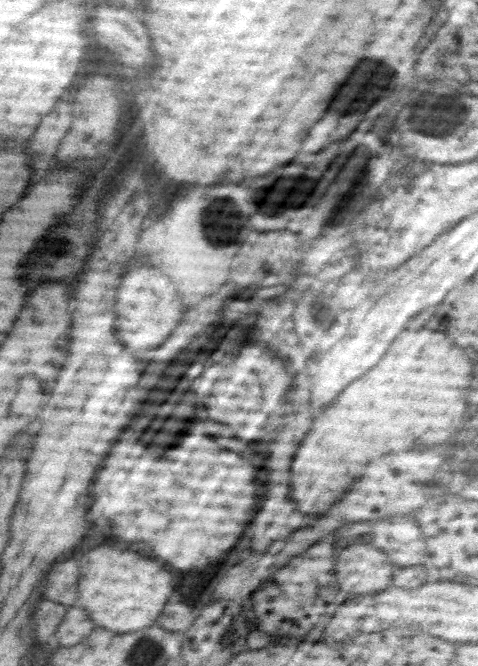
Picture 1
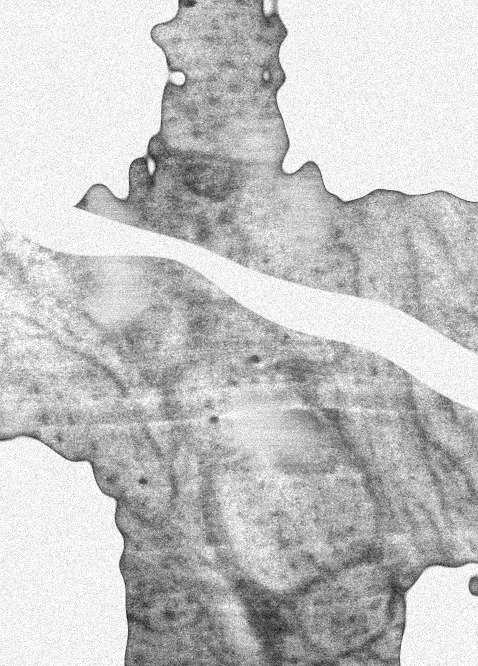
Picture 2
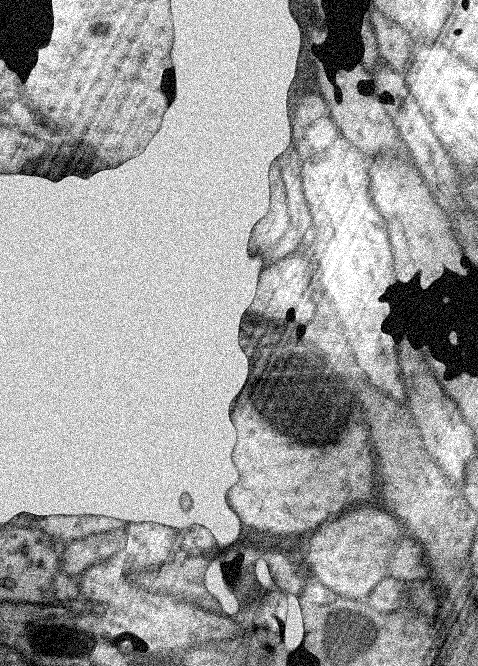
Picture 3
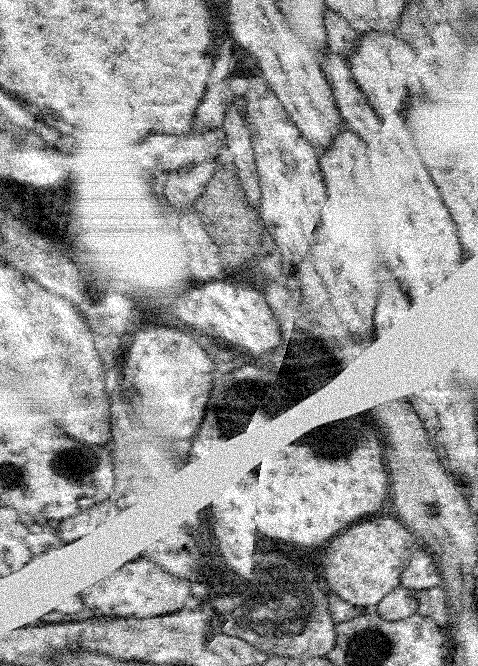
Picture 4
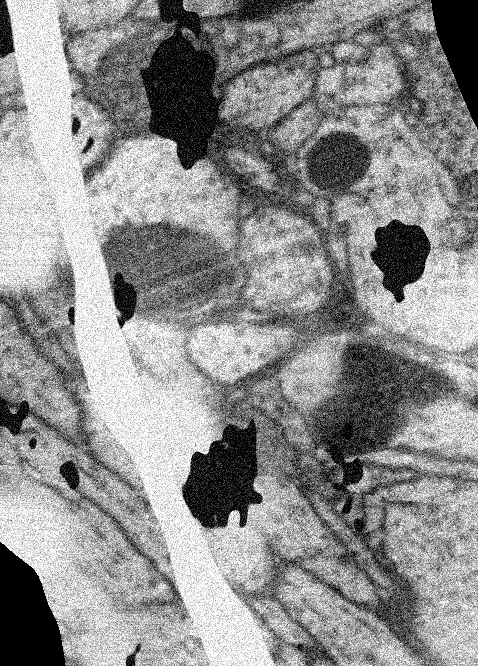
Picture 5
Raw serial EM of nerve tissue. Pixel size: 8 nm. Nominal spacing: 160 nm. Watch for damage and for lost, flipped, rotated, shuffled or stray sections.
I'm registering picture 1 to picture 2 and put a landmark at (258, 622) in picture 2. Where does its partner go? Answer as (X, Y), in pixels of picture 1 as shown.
(210, 595)

